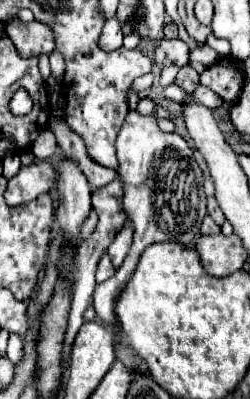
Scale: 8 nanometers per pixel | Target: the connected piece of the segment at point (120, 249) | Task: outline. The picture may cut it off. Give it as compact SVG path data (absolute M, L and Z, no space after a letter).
M125 224L125 228L121 228L121 232L113 238L113 242L111 242L109 250L107 250L107 254L109 254L109 258L111 258L113 266L115 266L115 270L123 264L129 248L131 248L131 244L133 244L133 226Z

